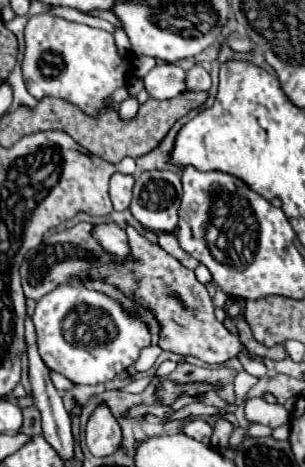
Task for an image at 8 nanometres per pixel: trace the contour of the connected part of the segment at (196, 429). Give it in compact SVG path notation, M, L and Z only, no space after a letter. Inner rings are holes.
M195 418L195 420L187 420L187 422L181 426L181 434L191 436L191 438L203 442L203 444L209 444L211 434L213 434L213 428L211 428L203 418Z

